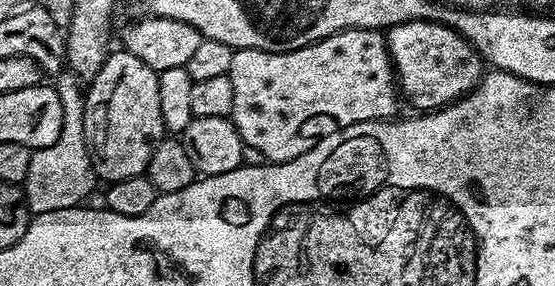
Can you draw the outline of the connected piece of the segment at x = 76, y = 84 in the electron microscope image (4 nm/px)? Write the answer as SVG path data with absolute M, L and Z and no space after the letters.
M63 71L57 74L56 88L60 95L60 107L64 107L64 123L60 139L56 139L56 143L48 147L33 150L32 163L28 163L28 175L24 182L26 206L34 215L81 206L85 202L82 200L89 195L90 188L96 184L84 135L86 98L83 86L73 73Z

